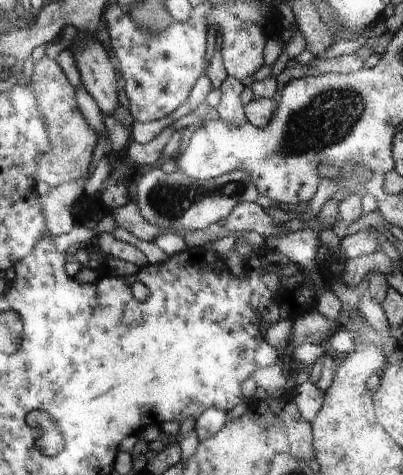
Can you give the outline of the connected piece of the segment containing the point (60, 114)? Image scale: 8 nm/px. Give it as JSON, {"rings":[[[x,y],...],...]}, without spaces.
{"rings":[[[45,56],[35,64],[30,85],[32,92],[40,100],[40,108],[42,108],[48,134],[50,134],[50,148],[38,164],[39,180],[46,181],[52,187],[88,176],[94,164],[94,150],[100,142],[100,132],[88,122],[87,116],[84,116],[80,108],[77,88],[70,84],[66,72],[56,59]]]}

